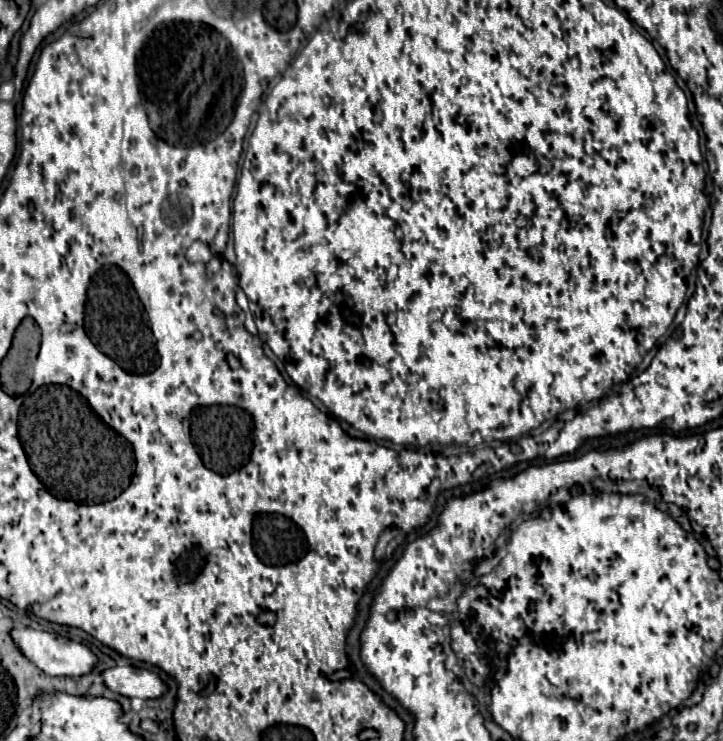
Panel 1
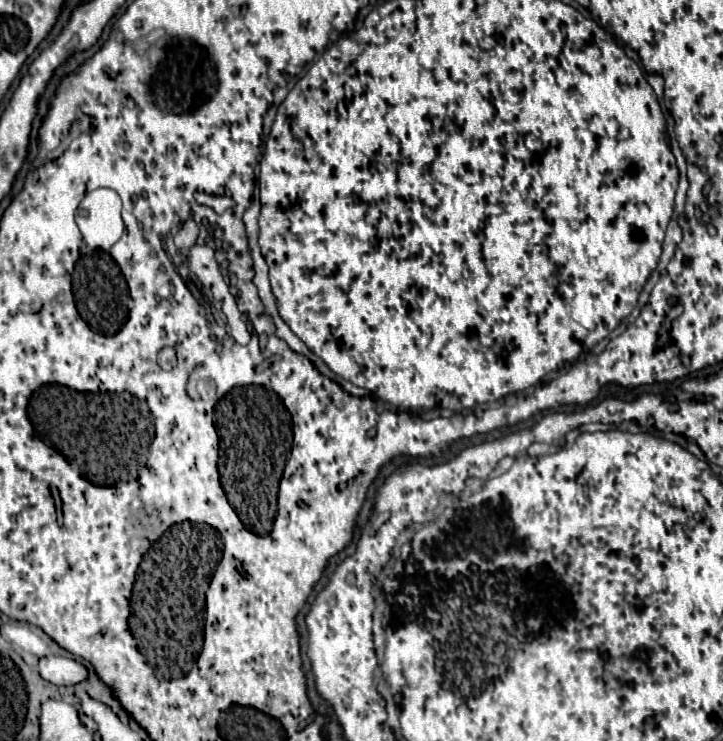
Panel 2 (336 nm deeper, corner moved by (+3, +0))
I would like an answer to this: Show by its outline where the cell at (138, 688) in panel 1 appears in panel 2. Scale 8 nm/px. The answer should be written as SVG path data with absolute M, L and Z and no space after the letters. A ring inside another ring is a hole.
M43 657L39 661L39 673L45 681L53 685L77 685L89 677L89 671L83 663L69 657Z

